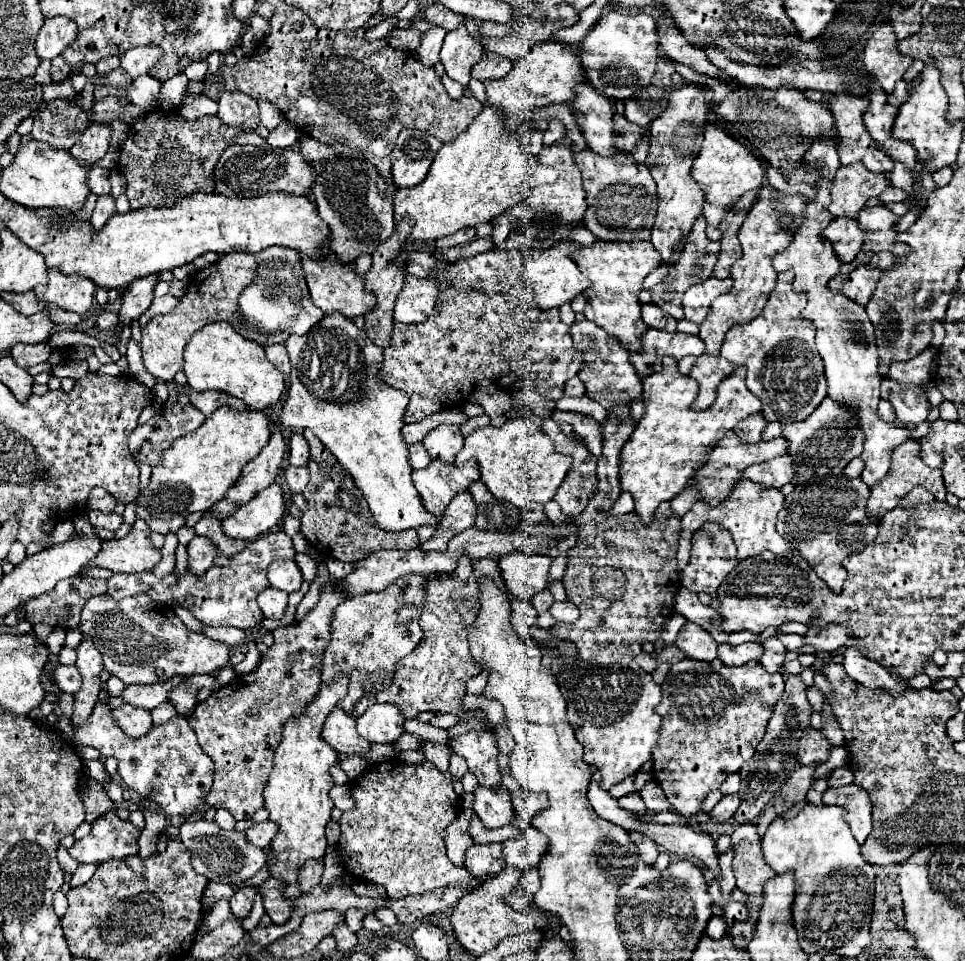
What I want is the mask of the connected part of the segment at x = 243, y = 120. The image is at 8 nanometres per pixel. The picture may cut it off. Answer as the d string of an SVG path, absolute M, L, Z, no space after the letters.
M222 89L220 91L220 99L218 99L220 111L218 117L232 127L242 127L246 131L254 131L256 125L260 123L258 117L258 105L256 101L242 93L242 91L228 91Z

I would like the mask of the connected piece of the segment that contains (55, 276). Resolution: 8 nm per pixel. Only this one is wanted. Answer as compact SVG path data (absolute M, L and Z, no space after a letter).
M48 269L48 285L36 289L36 295L44 303L56 303L58 307L74 313L86 313L92 307L96 285L90 279L66 277L56 269Z

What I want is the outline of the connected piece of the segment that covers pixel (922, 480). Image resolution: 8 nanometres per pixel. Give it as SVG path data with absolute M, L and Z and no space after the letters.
M908 439L906 443L902 443L902 447L896 447L896 449L892 451L890 471L888 471L888 475L882 479L882 483L878 483L878 487L872 487L872 489L870 489L870 499L868 499L868 505L866 505L868 515L870 515L870 517L878 517L878 519L884 517L884 515L886 515L890 509L894 509L894 507L898 505L898 501L900 501L912 487L916 487L916 485L928 487L938 501L944 501L944 497L946 497L947 491L944 481L942 481L942 471L928 467L928 465L922 461L922 457L920 457L920 443L914 441L914 439Z

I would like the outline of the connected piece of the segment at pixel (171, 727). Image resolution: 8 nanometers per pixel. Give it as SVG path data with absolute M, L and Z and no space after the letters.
M102 689L92 715L86 719L84 725L74 727L74 743L94 747L104 757L116 757L118 775L122 777L122 781L140 797L146 797L162 805L162 811L166 815L192 817L204 805L206 791L210 791L212 787L214 763L198 745L196 735L186 717L176 715L164 725L152 727L146 735L134 739L126 735L122 729L118 729L112 709L106 705L108 699L110 693Z

